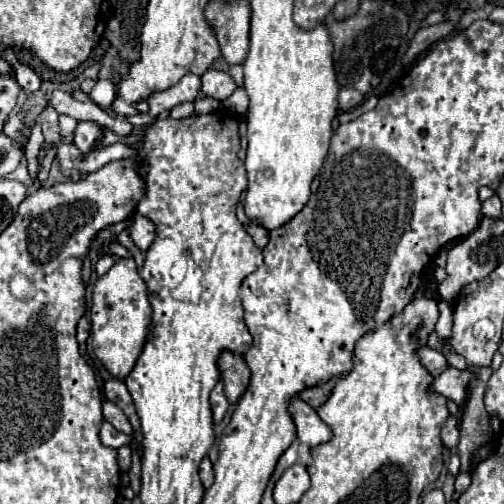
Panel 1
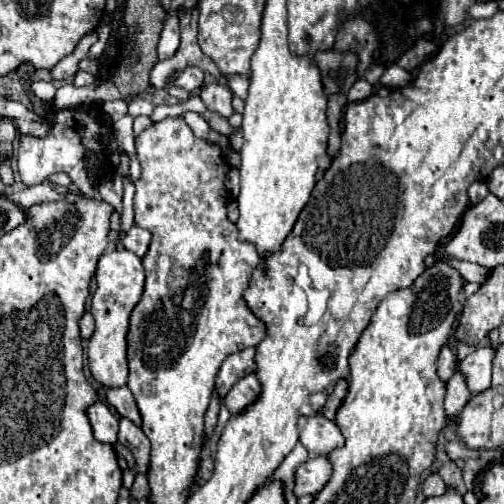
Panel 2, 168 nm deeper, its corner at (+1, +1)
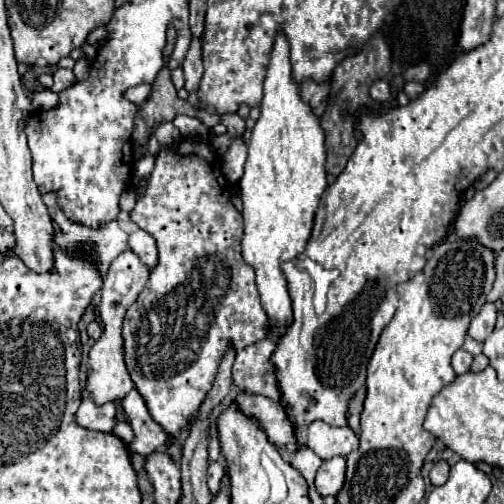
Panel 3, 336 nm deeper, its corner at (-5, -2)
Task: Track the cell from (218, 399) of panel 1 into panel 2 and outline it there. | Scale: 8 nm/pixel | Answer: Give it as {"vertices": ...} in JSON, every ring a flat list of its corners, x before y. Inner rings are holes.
{"vertices":[[244,348,236,354,230,354,220,372,218,372,218,378,216,378,216,388,220,392,220,398,226,396,226,392,246,374,252,374,254,372,254,354,256,354,256,348]]}

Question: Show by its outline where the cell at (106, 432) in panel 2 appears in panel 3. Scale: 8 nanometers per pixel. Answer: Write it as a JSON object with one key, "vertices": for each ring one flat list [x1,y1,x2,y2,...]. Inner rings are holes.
{"vertices":[[86,397,86,399,82,399,80,409,76,413,76,423,86,429,92,429,92,431,112,433,112,429,116,425,116,407,114,407,114,403,96,405,90,397]]}

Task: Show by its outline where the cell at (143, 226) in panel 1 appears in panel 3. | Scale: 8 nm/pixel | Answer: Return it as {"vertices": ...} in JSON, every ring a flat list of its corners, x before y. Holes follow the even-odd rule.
{"vertices":[[136,229,130,239,128,239,130,249,152,269,158,263,158,251,156,251,156,241,150,233,146,233,144,229]]}

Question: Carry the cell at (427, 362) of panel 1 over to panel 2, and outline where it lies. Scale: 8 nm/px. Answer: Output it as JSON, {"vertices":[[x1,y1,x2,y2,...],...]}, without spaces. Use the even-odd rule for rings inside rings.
{"vertices":[[444,346,440,352,440,358,438,358,438,376,444,382,448,382,454,372,456,372,456,356,450,350,450,346]]}

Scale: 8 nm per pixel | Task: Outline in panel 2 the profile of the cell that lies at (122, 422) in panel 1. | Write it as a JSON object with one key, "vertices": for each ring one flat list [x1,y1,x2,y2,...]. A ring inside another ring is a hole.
{"vertices":[[120,418,120,430,118,430,118,442,122,442,132,454,136,465,130,471,124,471,122,475,123,487,130,489,137,474,146,474,150,468,150,440,142,432,142,428,134,426,130,420]]}

